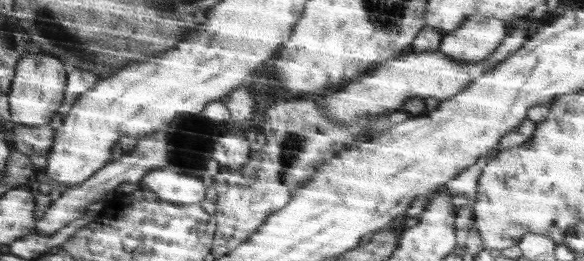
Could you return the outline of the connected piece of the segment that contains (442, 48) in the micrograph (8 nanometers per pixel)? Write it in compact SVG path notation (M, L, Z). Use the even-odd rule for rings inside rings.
M484 16L469 17L460 28L444 33L438 51L456 63L478 63L489 57L508 36L504 20Z

